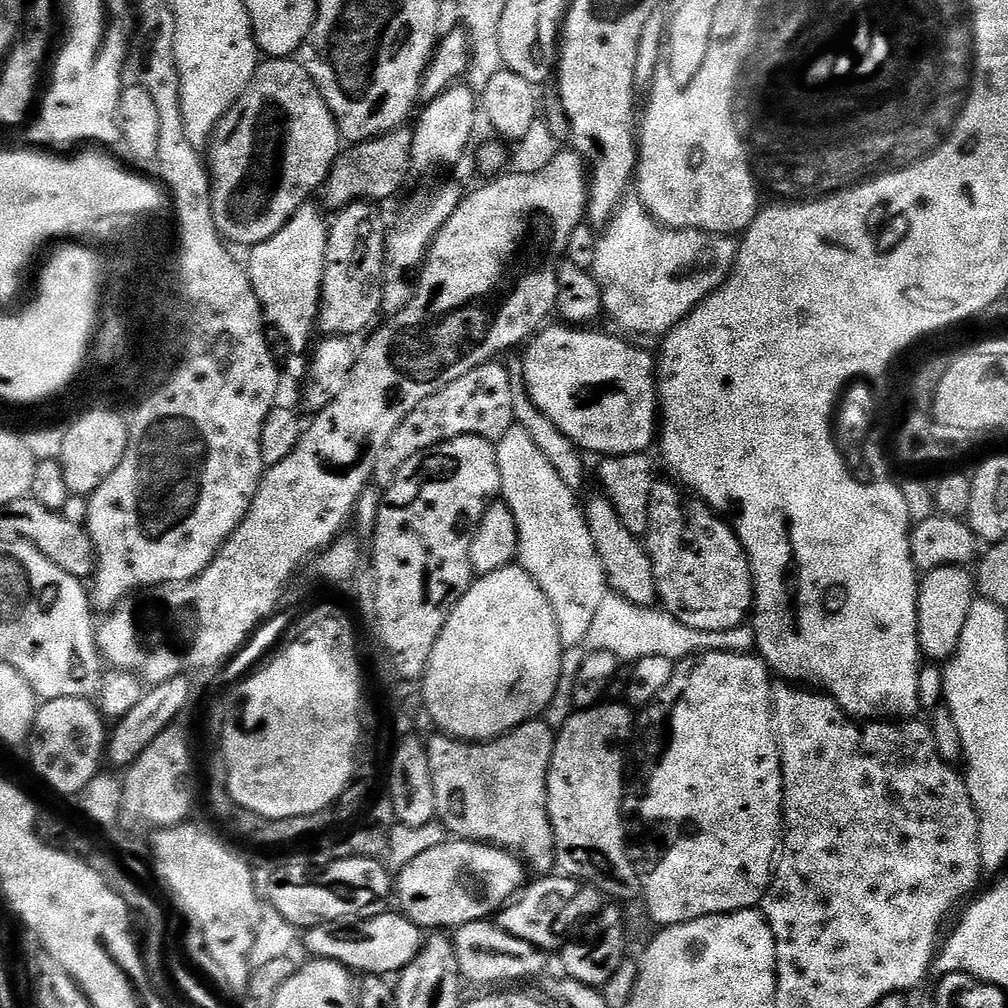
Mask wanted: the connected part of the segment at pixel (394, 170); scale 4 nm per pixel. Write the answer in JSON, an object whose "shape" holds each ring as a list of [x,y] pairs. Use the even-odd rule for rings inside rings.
{"shape":[[[401,126],[373,140],[362,140],[345,147],[330,170],[322,197],[332,210],[347,208],[357,202],[381,202],[398,195],[411,172],[412,128]]]}

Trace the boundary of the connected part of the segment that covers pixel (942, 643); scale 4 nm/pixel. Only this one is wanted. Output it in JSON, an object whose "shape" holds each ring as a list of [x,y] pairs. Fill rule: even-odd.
{"shape":[[[946,566],[927,573],[919,581],[920,593],[916,599],[916,633],[920,655],[928,662],[947,662],[958,650],[966,614],[974,599],[974,576],[967,567]]]}

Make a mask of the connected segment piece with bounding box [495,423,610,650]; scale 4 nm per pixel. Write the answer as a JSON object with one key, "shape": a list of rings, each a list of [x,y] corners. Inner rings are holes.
{"shape":[[[516,423],[510,426],[510,430],[506,430],[506,434],[502,434],[500,440],[495,441],[496,445],[496,461],[498,462],[498,470],[500,471],[500,490],[499,495],[502,497],[503,503],[508,505],[508,509],[514,514],[514,522],[518,522],[518,550],[516,551],[516,560],[519,567],[526,570],[526,574],[530,574],[530,578],[534,578],[534,582],[538,582],[538,590],[542,590],[542,594],[546,594],[546,598],[550,602],[550,610],[554,610],[554,618],[558,622],[558,638],[560,639],[561,649],[576,648],[579,644],[583,645],[588,636],[588,630],[591,625],[591,619],[594,618],[598,605],[601,604],[602,598],[608,591],[608,583],[606,582],[606,574],[602,570],[602,562],[598,558],[598,550],[594,550],[594,538],[590,538],[590,526],[584,517],[584,509],[581,501],[578,499],[577,493],[570,490],[570,486],[566,486],[566,482],[562,482],[562,478],[558,478],[554,466],[550,466],[550,461],[542,455],[542,450],[538,450],[538,445],[530,439],[530,433],[522,430],[522,426]]]}

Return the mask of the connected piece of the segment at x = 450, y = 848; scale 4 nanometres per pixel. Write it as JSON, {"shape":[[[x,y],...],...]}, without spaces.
{"shape":[[[452,838],[426,850],[426,854],[418,854],[414,862],[399,869],[394,880],[394,904],[401,916],[414,922],[422,930],[455,930],[475,920],[495,917],[496,913],[525,887],[524,872],[526,873],[526,868],[520,857],[513,856],[505,848],[479,844],[476,840]]]}

